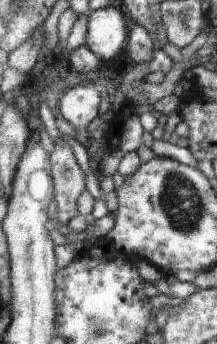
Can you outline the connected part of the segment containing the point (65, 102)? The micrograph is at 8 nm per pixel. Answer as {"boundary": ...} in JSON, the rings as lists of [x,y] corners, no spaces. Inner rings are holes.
{"boundary":[[[91,83],[73,86],[60,101],[61,114],[76,129],[76,139],[84,144],[92,138],[88,127],[100,117],[102,101],[102,93]]]}

